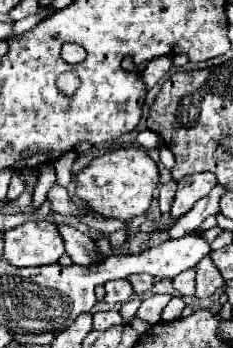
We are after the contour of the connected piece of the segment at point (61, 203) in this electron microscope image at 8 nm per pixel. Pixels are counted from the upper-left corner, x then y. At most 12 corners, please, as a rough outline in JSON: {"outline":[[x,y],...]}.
{"outline":[[59,184],[47,192],[53,212],[63,216],[89,216],[79,212],[69,192]]}

